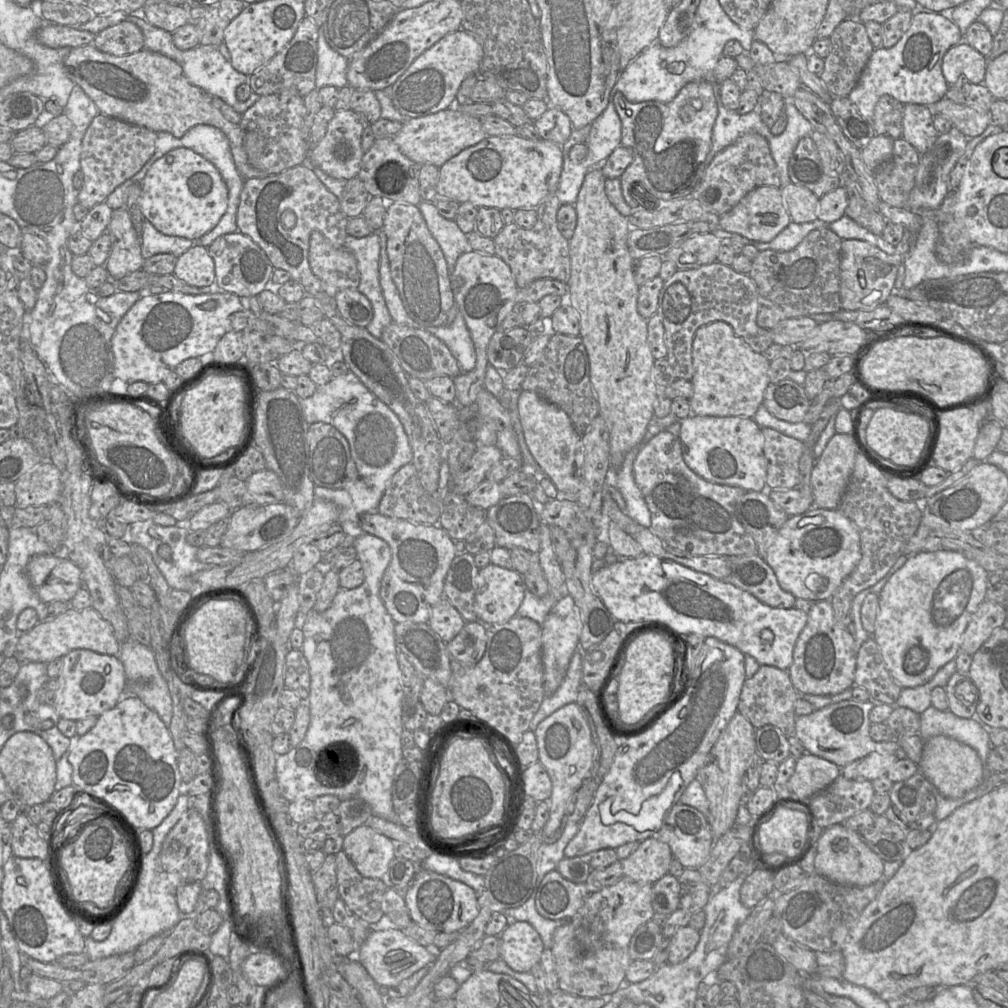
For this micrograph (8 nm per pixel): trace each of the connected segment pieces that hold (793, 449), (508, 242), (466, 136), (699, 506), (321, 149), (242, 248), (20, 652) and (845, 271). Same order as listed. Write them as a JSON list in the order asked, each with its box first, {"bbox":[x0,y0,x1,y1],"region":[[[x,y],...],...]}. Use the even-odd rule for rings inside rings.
[{"bbox":[762,428,804,489],"region":[[[762,428],[767,460],[766,484],[773,489],[793,489],[800,482],[799,460],[804,442],[772,428]]]},{"bbox":[494,193,571,288],"region":[[[556,193],[550,194],[537,206],[537,221],[532,228],[525,229],[512,222],[505,224],[494,238],[495,254],[510,267],[517,287],[525,288],[541,278],[553,278],[568,284],[571,275],[569,240],[561,234],[557,222],[561,205]]]},{"bbox":[393,105,487,168],"region":[[[453,105],[434,114],[406,118],[400,132],[393,137],[400,151],[418,165],[432,164],[440,168],[465,148],[487,137],[479,118],[467,115]]]},{"bbox":[633,431,758,556],"region":[[[668,431],[655,435],[635,458],[633,475],[651,514],[651,532],[669,547],[692,556],[757,555],[758,549],[754,539],[746,532],[735,514],[738,500],[747,491],[740,487],[711,483],[694,473],[683,460],[679,437]]]},{"bbox":[309,109,365,180],"region":[[[352,109],[335,110],[325,136],[309,152],[309,164],[336,179],[349,180],[357,177],[365,153],[361,147],[365,126],[363,118]]]},{"bbox":[207,231,274,297],"region":[[[240,231],[225,234],[215,239],[207,249],[215,264],[216,284],[222,290],[238,297],[252,297],[270,288],[274,267],[249,236]]]},{"bbox":[14,607,120,664],"region":[[[68,607],[51,621],[38,622],[31,630],[20,633],[14,655],[21,664],[41,662],[48,664],[63,658],[74,649],[89,649],[100,654],[119,655],[120,642],[115,637],[111,624],[93,607],[77,610]]]},{"bbox":[840,239,907,310],"region":[[[857,239],[841,242],[840,301],[844,310],[873,310],[884,305],[894,291],[899,266],[907,254],[889,255],[878,247]]]}]

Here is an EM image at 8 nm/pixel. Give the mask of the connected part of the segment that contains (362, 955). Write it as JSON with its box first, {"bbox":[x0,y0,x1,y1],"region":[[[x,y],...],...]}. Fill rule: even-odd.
{"bbox":[355,928,437,988],"region":[[[391,928],[370,931],[355,957],[380,988],[388,988],[397,986],[422,967],[430,966],[437,957],[437,951],[418,944],[402,930]]]}

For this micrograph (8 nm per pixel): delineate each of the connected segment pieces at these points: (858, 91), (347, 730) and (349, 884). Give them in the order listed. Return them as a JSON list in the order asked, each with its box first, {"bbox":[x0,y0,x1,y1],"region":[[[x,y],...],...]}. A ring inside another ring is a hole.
[{"bbox":[848,8,963,121],"region":[[[920,8],[914,12],[908,31],[893,47],[873,50],[848,98],[867,121],[873,121],[875,106],[883,95],[890,95],[904,105],[934,106],[945,97],[950,87],[942,72],[943,57],[951,47],[961,41],[963,35],[954,21],[939,12]]]},{"bbox":[275,533,405,823],"region":[[[362,533],[356,537],[353,547],[364,570],[364,582],[354,589],[340,587],[327,610],[316,612],[312,609],[305,615],[302,652],[310,668],[311,686],[307,699],[310,724],[299,745],[285,754],[276,756],[275,774],[279,792],[289,803],[301,798],[314,800],[322,795],[334,795],[340,801],[361,798],[369,804],[373,815],[398,823],[391,790],[395,768],[402,759],[402,700],[405,688],[397,658],[395,622],[380,597],[382,578],[391,561],[391,549],[386,541],[369,533]],[[335,742],[347,742],[357,749],[359,767],[334,775],[334,780],[321,781],[314,770],[316,757],[322,749]]]},{"bbox":[335,851,387,924],"region":[[[344,851],[335,854],[339,898],[367,924],[376,924],[383,916],[381,899],[387,889],[385,878],[362,876]]]}]

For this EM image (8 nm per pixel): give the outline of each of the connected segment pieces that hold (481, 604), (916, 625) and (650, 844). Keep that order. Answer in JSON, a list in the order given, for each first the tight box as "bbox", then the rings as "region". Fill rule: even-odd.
[{"bbox":[474,563,525,625],"region":[[[489,563],[476,577],[474,611],[485,625],[503,624],[517,614],[525,596],[522,575]]]},{"bbox":[871,551,989,688],"region":[[[955,551],[922,552],[907,557],[904,566],[890,577],[879,593],[875,630],[871,636],[894,681],[901,688],[914,688],[930,681],[940,668],[959,653],[962,636],[971,616],[986,600],[989,573]]]},{"bbox":[621,836,672,884],"region":[[[652,836],[641,841],[634,852],[621,860],[623,877],[638,883],[654,884],[668,874],[672,859],[669,845]]]}]

